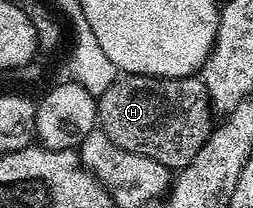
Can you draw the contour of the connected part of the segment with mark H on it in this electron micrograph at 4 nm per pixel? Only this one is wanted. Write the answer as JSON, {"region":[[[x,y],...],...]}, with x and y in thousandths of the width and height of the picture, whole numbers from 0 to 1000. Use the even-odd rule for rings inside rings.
{"region":[[[482,351],[383,471],[383,596],[399,630],[470,712],[502,731],[534,731],[549,750],[581,750],[597,769],[628,769],[672,827],[696,827],[755,788],[826,668],[850,611],[850,534],[826,500],[826,447],[810,389],[791,365],[743,375],[621,375],[609,356]]]}

